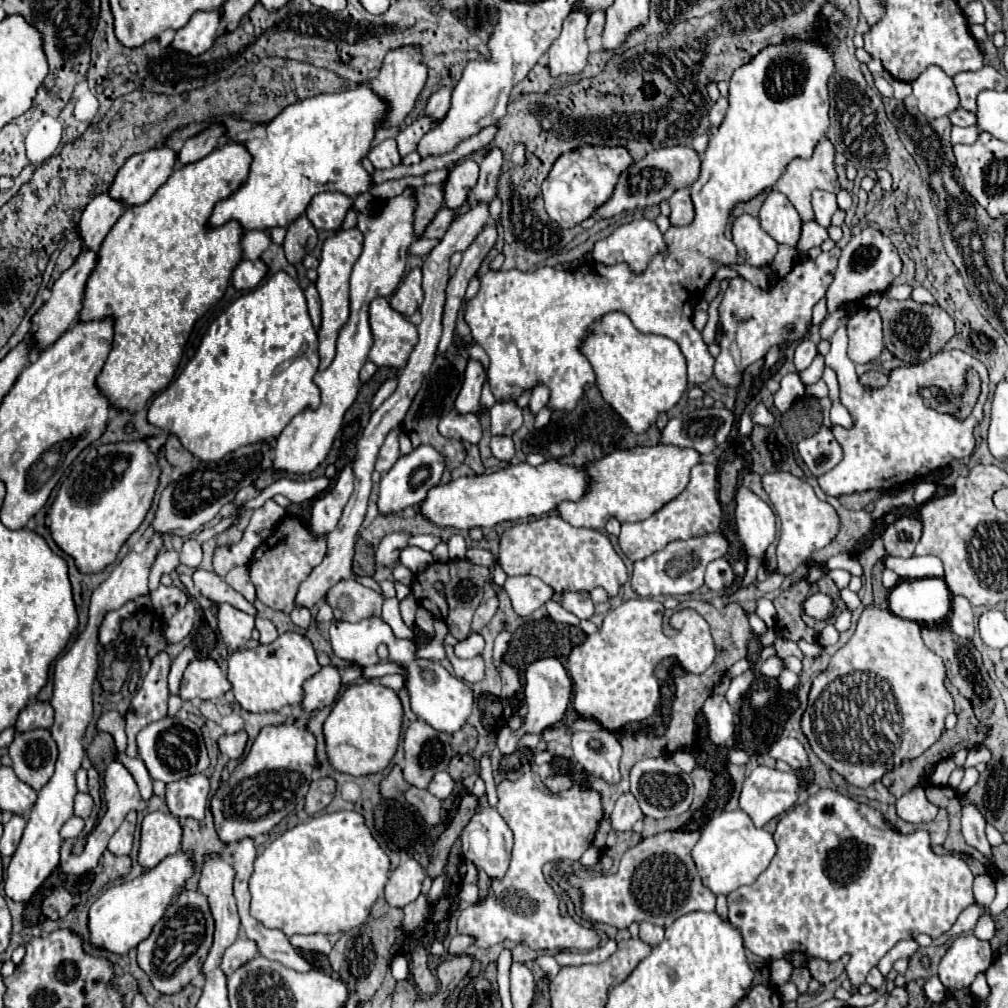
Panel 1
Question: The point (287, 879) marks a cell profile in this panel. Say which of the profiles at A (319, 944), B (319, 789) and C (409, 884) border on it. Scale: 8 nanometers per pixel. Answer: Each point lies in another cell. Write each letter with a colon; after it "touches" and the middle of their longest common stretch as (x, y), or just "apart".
A: touches (310, 934)
B: touches (316, 814)
C: touches (386, 883)

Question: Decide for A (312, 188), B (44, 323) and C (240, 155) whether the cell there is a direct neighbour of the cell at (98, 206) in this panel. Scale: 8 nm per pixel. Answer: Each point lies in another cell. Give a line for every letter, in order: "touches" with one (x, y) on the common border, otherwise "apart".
A: apart
B: touches (90, 249)
C: touches (112, 228)

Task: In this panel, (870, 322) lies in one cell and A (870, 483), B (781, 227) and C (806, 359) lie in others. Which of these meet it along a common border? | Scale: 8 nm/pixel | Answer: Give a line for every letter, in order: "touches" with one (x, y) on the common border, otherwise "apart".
A: touches (848, 346)
B: apart
C: apart

